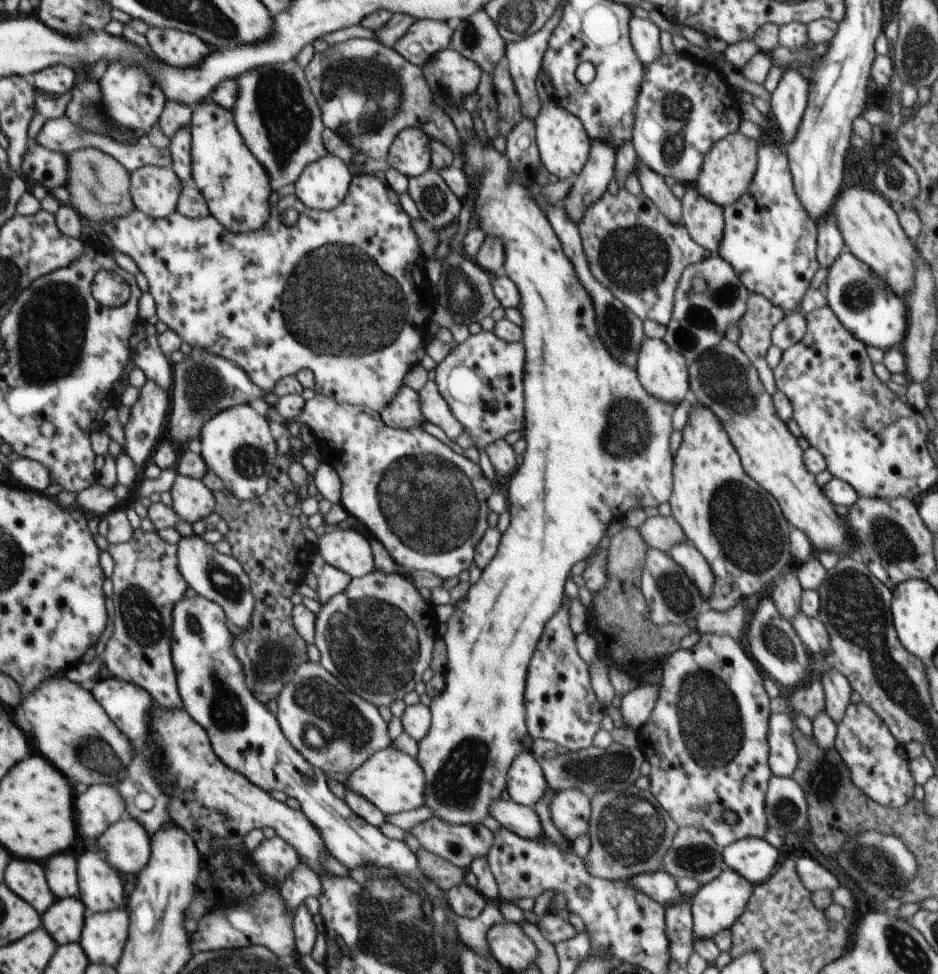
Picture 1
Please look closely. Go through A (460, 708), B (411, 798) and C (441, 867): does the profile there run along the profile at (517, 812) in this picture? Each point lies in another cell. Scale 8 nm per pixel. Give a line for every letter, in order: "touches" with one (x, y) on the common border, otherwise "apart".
A: touches (490, 805)
B: apart
C: apart

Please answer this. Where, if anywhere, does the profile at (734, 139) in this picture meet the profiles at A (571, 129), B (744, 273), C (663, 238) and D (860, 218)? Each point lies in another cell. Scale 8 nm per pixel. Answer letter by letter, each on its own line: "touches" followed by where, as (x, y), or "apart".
A: apart
B: touches (751, 179)
C: apart
D: apart

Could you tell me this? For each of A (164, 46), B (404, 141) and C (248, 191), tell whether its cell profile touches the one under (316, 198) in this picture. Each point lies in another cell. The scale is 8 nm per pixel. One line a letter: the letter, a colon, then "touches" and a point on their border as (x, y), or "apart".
A: apart
B: apart
C: apart

